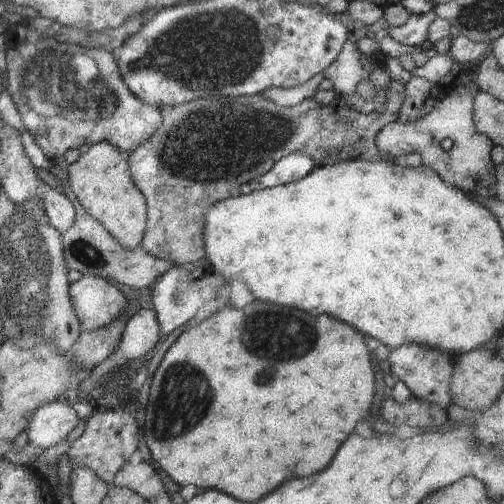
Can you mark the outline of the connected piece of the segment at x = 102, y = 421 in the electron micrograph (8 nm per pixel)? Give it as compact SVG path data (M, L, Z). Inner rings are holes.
M99 409L85 420L85 429L82 435L76 439L68 450L70 466L72 470L79 466L87 466L95 471L110 484L113 484L115 475L123 468L123 464L129 462L131 454L139 447L139 426L137 420L123 409Z

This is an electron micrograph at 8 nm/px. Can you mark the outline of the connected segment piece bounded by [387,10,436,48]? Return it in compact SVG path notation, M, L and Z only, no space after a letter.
M432 10L425 14L412 14L405 24L389 27L387 35L401 45L419 48L420 44L427 39L429 24L435 19L435 13Z

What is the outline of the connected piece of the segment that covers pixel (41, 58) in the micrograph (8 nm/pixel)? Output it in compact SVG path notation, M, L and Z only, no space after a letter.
M21 21L5 37L7 86L19 110L23 122L36 139L36 143L50 161L64 158L67 150L84 150L97 142L109 141L124 153L131 154L135 148L145 144L151 136L155 136L163 124L160 108L151 106L129 92L123 82L119 64L112 52L99 47L94 48L66 45L59 42L54 35L44 31L32 33L31 26Z

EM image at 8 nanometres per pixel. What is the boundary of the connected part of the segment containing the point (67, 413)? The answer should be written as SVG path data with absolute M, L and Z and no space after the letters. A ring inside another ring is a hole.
M63 399L51 404L41 404L29 420L29 426L26 428L27 436L33 445L45 450L69 439L73 428L80 421L75 410Z

